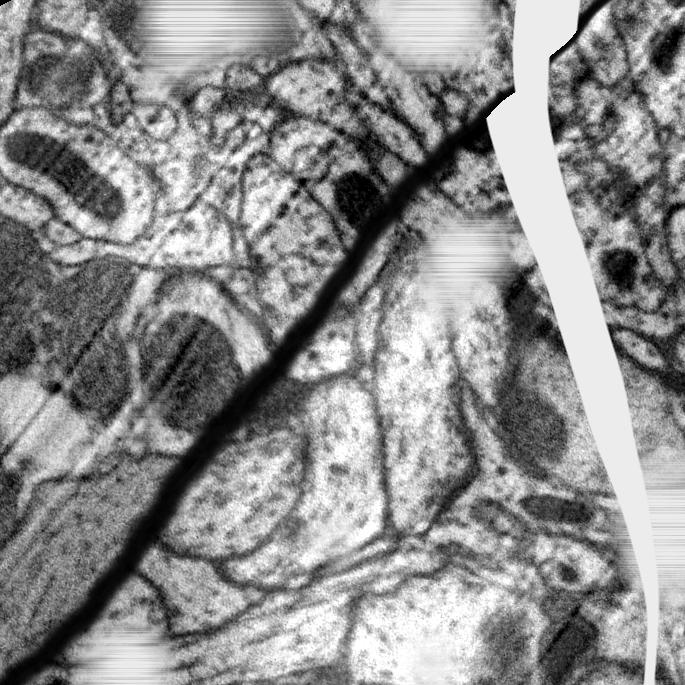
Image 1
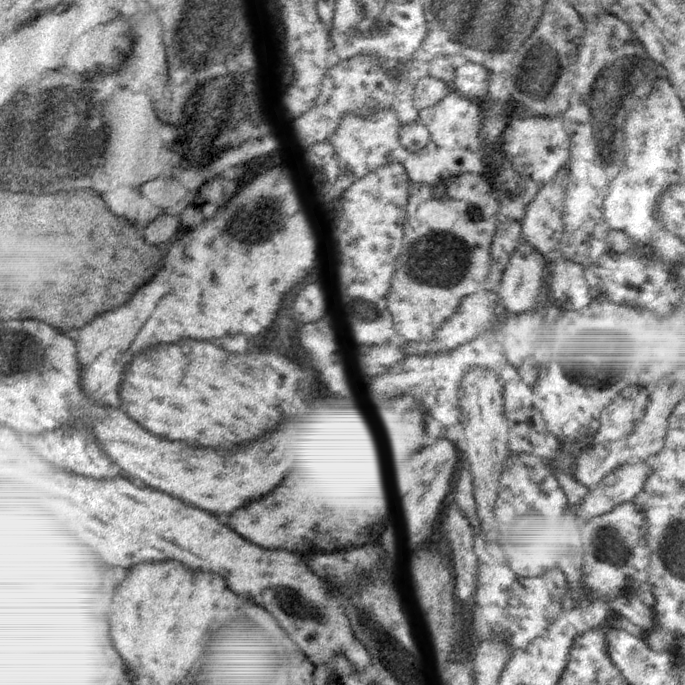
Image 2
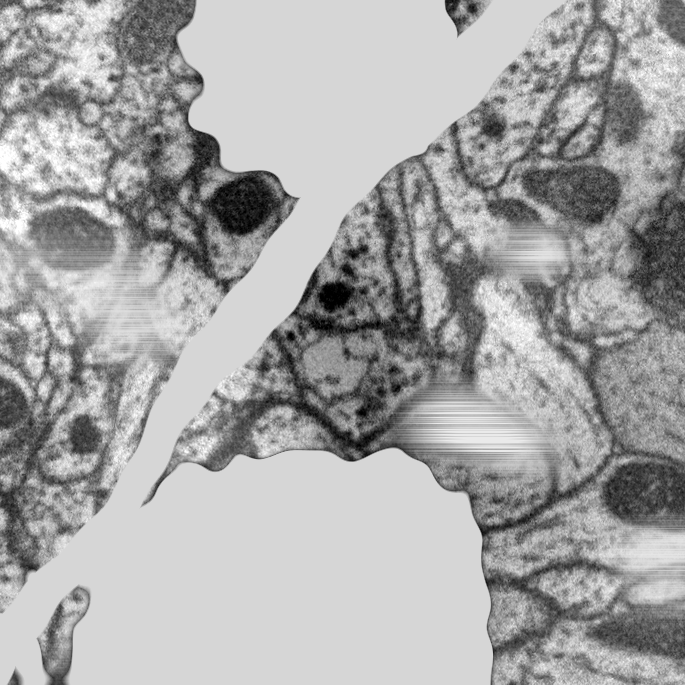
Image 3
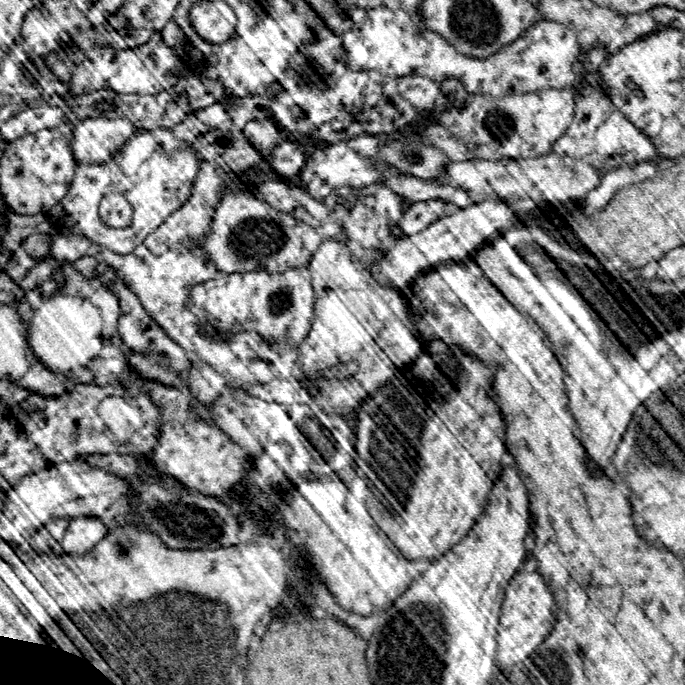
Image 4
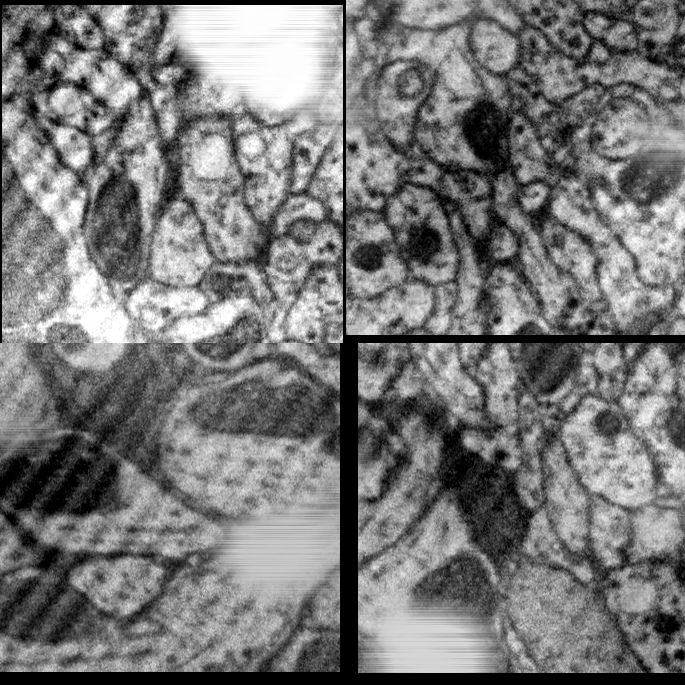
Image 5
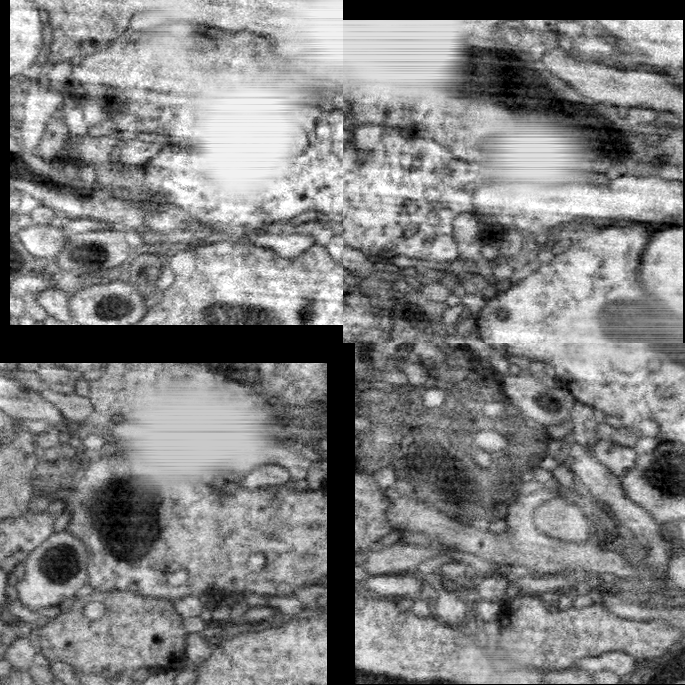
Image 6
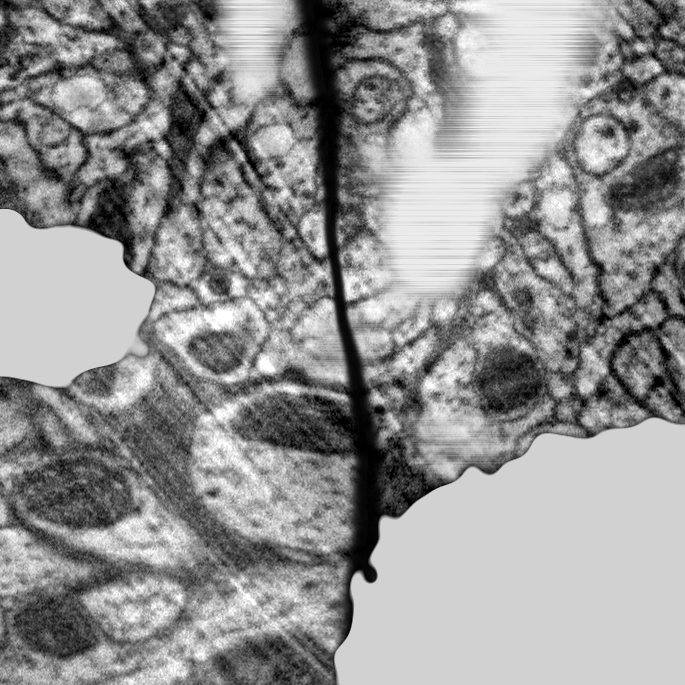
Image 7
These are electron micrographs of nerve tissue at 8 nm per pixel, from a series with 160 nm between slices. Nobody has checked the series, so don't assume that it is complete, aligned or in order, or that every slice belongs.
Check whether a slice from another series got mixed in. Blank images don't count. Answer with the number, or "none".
6

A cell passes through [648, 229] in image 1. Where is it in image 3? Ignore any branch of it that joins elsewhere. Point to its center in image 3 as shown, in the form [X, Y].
[0, 336]

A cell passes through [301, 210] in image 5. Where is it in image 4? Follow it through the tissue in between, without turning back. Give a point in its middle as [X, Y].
[205, 383]

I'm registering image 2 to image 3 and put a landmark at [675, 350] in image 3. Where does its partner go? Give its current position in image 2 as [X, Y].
[59, 215]

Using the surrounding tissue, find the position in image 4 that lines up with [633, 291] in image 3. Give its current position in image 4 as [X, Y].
[218, 607]

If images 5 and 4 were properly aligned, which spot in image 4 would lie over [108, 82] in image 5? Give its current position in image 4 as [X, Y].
[28, 506]

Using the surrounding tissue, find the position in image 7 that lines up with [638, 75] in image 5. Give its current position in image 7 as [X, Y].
[626, 83]

